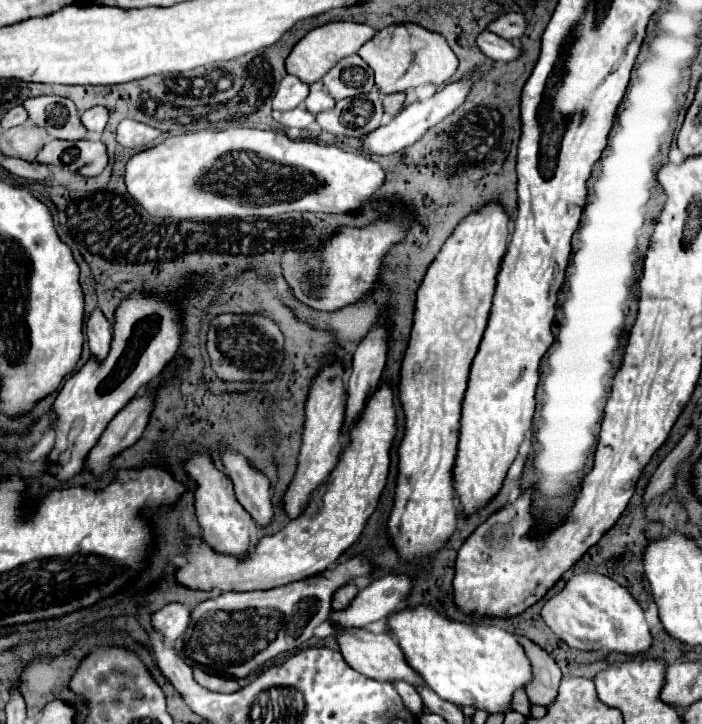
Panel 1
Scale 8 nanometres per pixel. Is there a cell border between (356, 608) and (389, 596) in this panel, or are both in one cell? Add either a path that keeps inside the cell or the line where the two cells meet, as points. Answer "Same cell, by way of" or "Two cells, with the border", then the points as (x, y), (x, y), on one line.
Same cell, by way of (377, 608)

